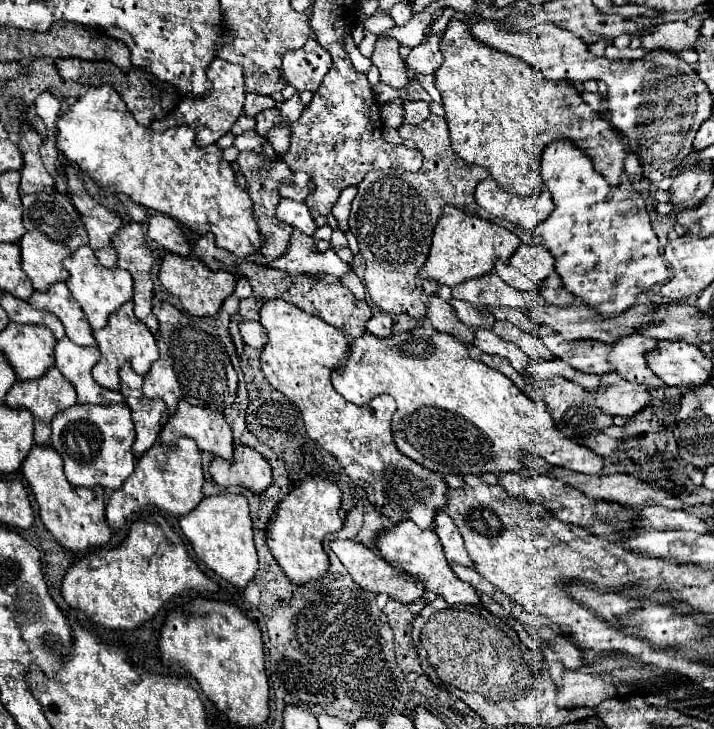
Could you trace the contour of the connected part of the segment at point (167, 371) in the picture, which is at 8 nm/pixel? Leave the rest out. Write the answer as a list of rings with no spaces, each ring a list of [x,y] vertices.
[[[157,302],[153,306],[153,314],[159,320],[159,332],[155,336],[159,360],[153,362],[151,370],[145,374],[143,394],[147,398],[161,398],[167,404],[169,414],[175,412],[179,400],[187,400],[189,404],[199,404],[209,410],[225,410],[231,406],[237,392],[237,374],[217,330],[201,320],[189,318],[169,302]]]

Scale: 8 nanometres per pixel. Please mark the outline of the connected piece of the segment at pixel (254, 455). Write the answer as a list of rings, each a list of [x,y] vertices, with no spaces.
[[[235,446],[233,462],[215,458],[209,474],[223,488],[241,486],[251,492],[263,492],[271,484],[271,464],[249,446]]]

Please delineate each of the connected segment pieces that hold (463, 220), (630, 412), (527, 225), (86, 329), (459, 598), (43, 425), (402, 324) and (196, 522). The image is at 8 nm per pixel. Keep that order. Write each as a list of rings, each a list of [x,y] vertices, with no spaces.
[[[445,206],[443,216],[437,222],[431,252],[423,266],[421,278],[435,280],[439,284],[453,288],[465,280],[489,274],[495,268],[495,262],[509,260],[511,254],[519,248],[519,244],[521,240],[507,228],[491,224],[489,220],[481,220],[477,216],[463,214],[453,206]]]
[[[603,374],[601,376],[605,384],[609,384],[607,390],[601,392],[587,392],[587,396],[593,396],[595,406],[599,406],[609,416],[623,416],[633,418],[643,408],[649,406],[651,396],[649,388],[643,384],[629,384],[619,374]]]
[[[491,178],[477,184],[475,200],[493,218],[507,220],[525,232],[535,232],[535,228],[553,212],[551,194],[547,190],[539,196],[513,196],[495,186],[495,180]]]
[[[65,282],[51,284],[51,288],[47,288],[43,292],[33,292],[27,302],[39,310],[53,312],[63,322],[63,326],[67,330],[67,338],[73,340],[75,344],[97,346],[97,342],[91,334],[91,326],[87,324],[85,312],[79,308],[77,300],[71,296]]]
[[[411,520],[401,522],[395,528],[385,530],[381,536],[377,536],[377,552],[389,564],[393,564],[395,568],[419,578],[429,592],[439,594],[449,606],[457,606],[457,604],[481,606],[481,600],[479,600],[477,592],[467,582],[459,580],[451,572],[451,566],[449,566],[449,562],[445,560],[445,554],[443,554],[443,546],[439,544],[439,538],[433,530],[421,530]]]
[[[53,366],[53,368],[47,370],[41,378],[25,380],[25,382],[23,382],[23,380],[17,380],[17,382],[11,386],[11,390],[7,392],[5,404],[11,406],[11,408],[21,408],[21,406],[25,406],[25,408],[31,410],[31,414],[33,414],[33,418],[35,418],[35,434],[33,434],[35,444],[45,446],[45,444],[49,444],[51,420],[53,420],[53,416],[55,416],[57,412],[61,412],[61,410],[65,410],[65,408],[77,404],[77,394],[75,394],[73,384],[67,382],[65,376]]]
[[[399,314],[399,316],[397,316],[397,322],[395,322],[395,326],[393,326],[393,332],[395,332],[395,334],[407,332],[407,330],[413,330],[413,328],[417,328],[417,326],[421,326],[421,324],[425,324],[425,322],[417,320],[417,318],[411,318],[411,316],[407,316],[407,314]]]
[[[213,494],[205,496],[199,506],[187,516],[179,518],[179,526],[191,542],[199,560],[203,560],[215,574],[227,582],[245,588],[257,572],[257,550],[253,544],[253,526],[249,502],[241,494]]]

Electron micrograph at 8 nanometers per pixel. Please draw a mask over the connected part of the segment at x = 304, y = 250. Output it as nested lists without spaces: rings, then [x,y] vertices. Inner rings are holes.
[[[293,230],[291,244],[281,258],[267,262],[263,254],[255,252],[249,256],[249,260],[283,270],[291,276],[297,276],[297,274],[319,276],[319,280],[329,280],[329,284],[337,284],[337,282],[341,282],[341,278],[345,274],[353,272],[351,264],[343,262],[331,248],[327,252],[319,252],[313,238],[299,230]]]

